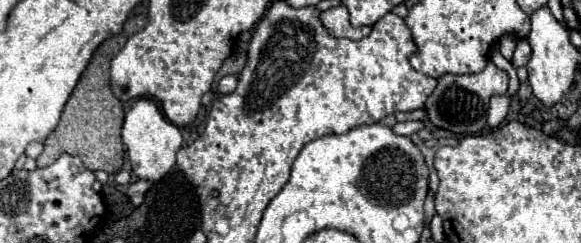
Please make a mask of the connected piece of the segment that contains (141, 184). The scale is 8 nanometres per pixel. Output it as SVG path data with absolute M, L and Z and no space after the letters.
M138 179L136 183L132 183L128 187L128 197L130 197L130 203L134 203L134 207L138 207L144 199L144 193L150 189L150 183L144 181L144 179Z

